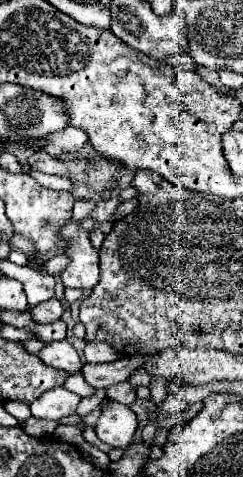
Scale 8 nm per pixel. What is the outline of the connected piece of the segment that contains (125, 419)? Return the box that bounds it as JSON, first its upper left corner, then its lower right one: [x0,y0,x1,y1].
[96,399,138,449]

